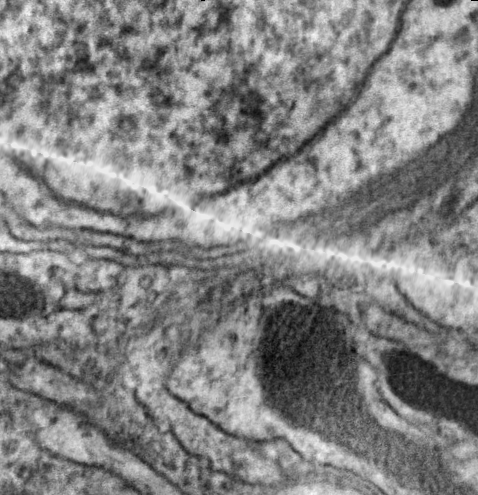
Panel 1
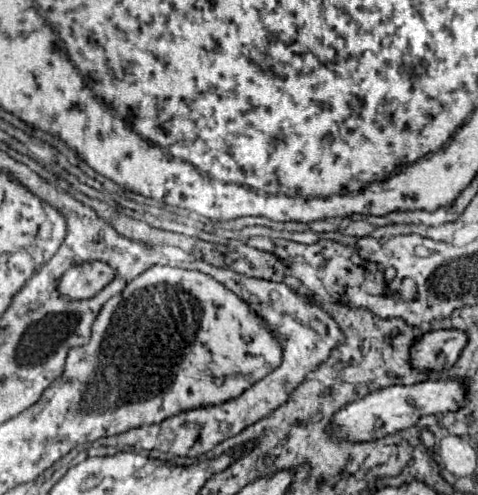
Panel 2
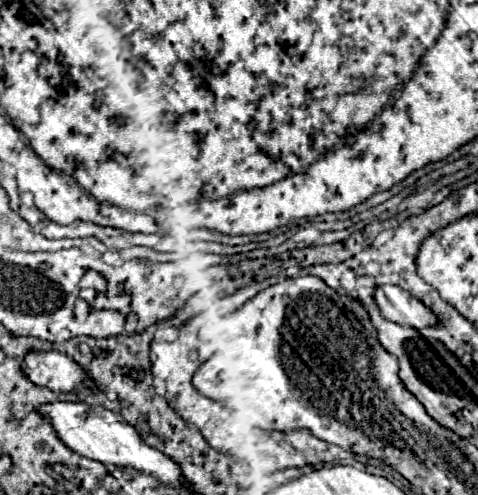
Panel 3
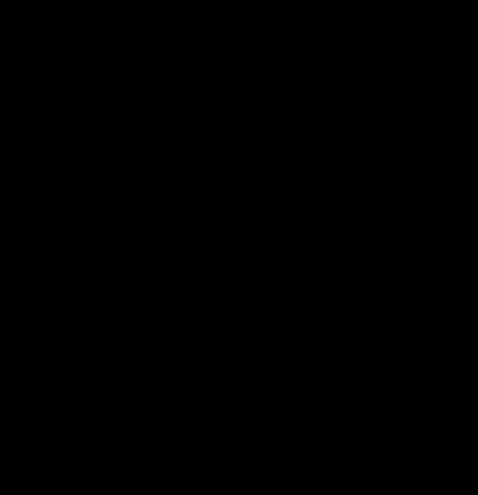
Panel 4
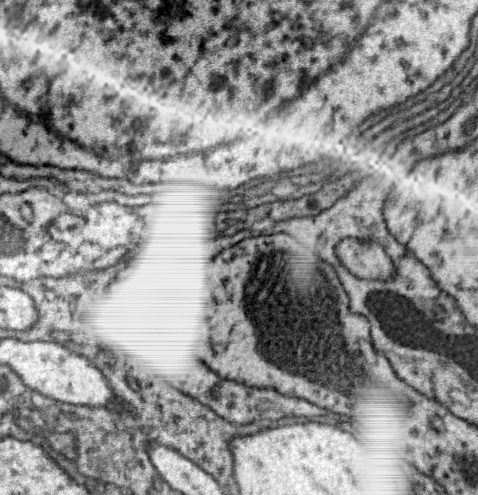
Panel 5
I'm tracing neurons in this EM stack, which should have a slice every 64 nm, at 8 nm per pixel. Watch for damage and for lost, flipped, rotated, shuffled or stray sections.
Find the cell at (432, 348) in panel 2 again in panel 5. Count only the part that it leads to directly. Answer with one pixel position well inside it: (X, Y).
(13, 310)

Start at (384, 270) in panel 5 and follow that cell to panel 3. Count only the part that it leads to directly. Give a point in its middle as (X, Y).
(395, 304)

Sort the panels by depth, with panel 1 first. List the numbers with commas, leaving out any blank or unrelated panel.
1, 3, 5, 2

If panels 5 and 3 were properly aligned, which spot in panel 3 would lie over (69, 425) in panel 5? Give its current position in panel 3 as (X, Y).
(102, 480)

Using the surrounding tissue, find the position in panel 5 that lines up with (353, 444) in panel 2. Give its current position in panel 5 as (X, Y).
(76, 400)

